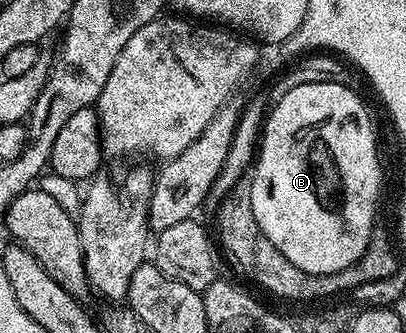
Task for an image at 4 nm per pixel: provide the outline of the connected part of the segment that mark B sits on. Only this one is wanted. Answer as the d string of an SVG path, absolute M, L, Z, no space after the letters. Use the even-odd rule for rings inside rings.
M313 81L304 83L300 87L292 87L282 97L273 102L274 110L269 110L264 121L264 128L260 133L260 148L256 153L256 160L252 165L252 215L256 215L256 223L260 223L260 231L268 235L268 239L288 259L288 263L296 263L300 271L308 271L312 275L332 275L344 271L355 265L364 255L371 237L376 232L374 226L374 212L378 209L378 188L382 185L382 165L378 162L378 141L374 138L374 125L370 122L370 113L366 105L357 97L355 90L340 83L328 81Z

